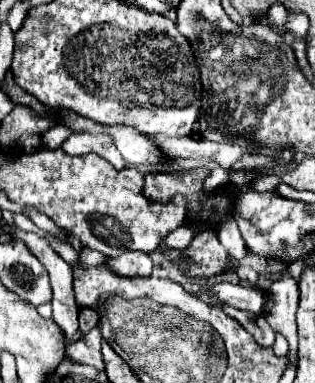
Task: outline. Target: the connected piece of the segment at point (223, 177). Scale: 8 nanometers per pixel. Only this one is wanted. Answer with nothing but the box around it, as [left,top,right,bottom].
[205,167,229,191]

